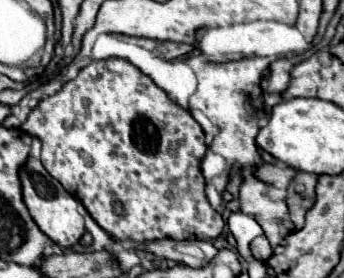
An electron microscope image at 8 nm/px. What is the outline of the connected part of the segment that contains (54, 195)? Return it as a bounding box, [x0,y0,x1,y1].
[18,155,86,247]

